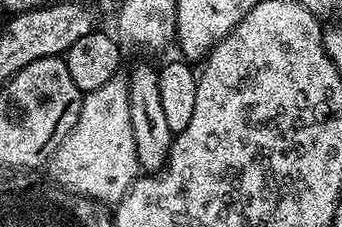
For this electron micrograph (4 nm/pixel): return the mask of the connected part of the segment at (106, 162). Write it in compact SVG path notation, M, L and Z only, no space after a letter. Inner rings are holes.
M117 77L106 81L102 89L94 89L83 96L78 121L48 160L46 171L52 174L53 184L70 194L115 205L131 189L140 170L134 149L134 125L130 125L128 80Z

